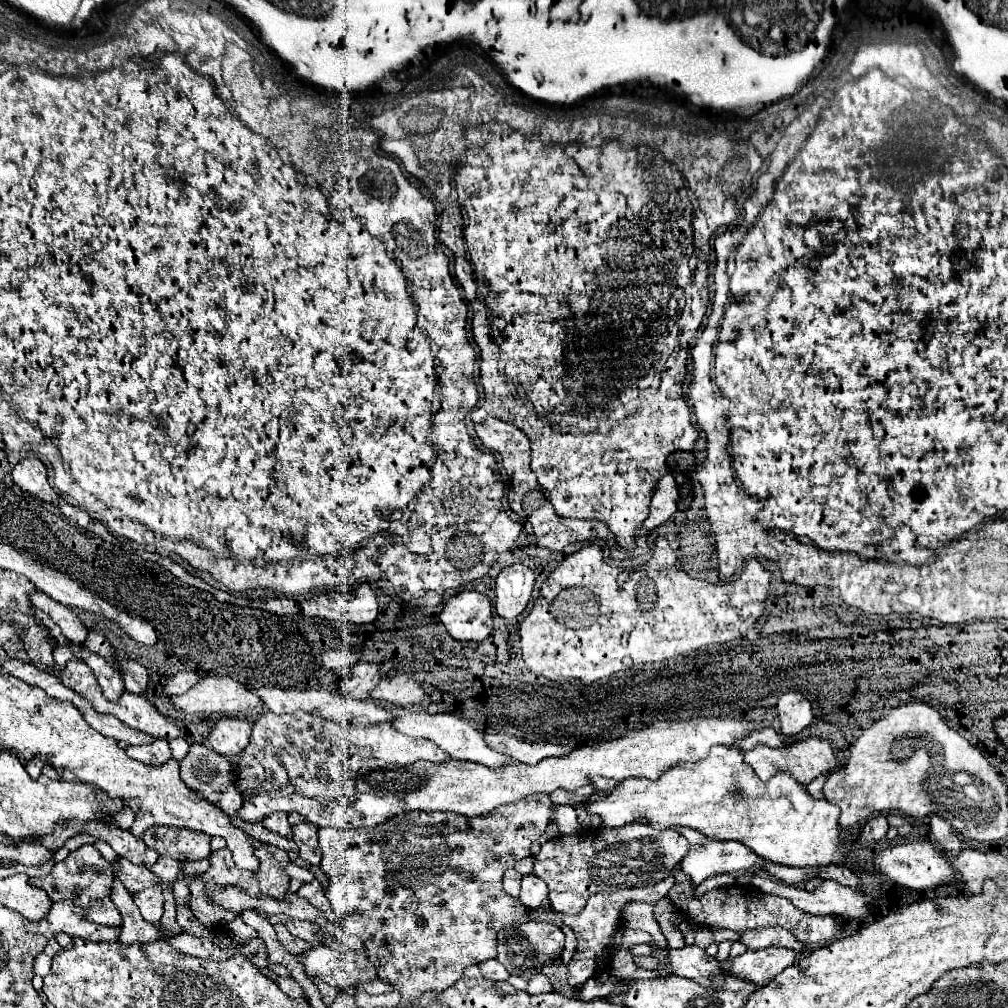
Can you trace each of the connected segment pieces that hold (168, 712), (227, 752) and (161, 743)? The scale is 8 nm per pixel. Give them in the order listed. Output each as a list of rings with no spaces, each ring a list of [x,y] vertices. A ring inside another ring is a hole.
[[[207,676],[207,678],[203,678],[203,680],[199,680],[191,690],[187,690],[185,694],[179,694],[179,696],[173,696],[170,698],[168,696],[159,696],[154,694],[154,705],[157,708],[157,711],[169,718],[173,719],[186,719],[193,720],[193,716],[197,716],[197,714],[231,714],[231,712],[243,712],[243,710],[249,710],[249,708],[255,708],[261,700],[259,700],[259,696],[255,696],[247,686],[243,686],[243,684],[239,684],[239,682],[235,682],[235,680],[231,680],[231,678],[227,678],[227,676]]]
[[[221,718],[211,734],[209,746],[223,756],[235,756],[245,750],[251,736],[251,724],[241,718]]]
[[[155,740],[155,744],[149,746],[127,746],[127,756],[133,760],[139,760],[147,766],[161,766],[171,760],[171,748],[165,740]]]

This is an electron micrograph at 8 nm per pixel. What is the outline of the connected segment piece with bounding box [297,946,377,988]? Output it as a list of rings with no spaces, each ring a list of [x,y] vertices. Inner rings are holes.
[[[317,946],[311,948],[307,952],[301,952],[297,956],[305,968],[305,974],[309,978],[321,978],[323,982],[327,982],[329,986],[343,986],[345,974],[355,974],[359,980],[371,980],[377,978],[377,970],[375,966],[369,962],[367,968],[363,972],[359,972],[355,968],[355,958],[345,956],[343,952],[335,952],[331,948],[325,946]]]

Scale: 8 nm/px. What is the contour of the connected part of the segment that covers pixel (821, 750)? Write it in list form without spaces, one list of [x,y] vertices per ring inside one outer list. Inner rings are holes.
[[[807,738],[807,740],[799,740],[793,742],[789,746],[783,748],[769,748],[769,746],[757,746],[753,750],[745,752],[745,762],[755,770],[755,774],[761,780],[769,780],[773,778],[777,772],[789,772],[801,786],[807,786],[811,780],[815,780],[821,774],[829,774],[835,772],[839,768],[843,768],[843,764],[839,764],[839,760],[835,758],[831,746],[827,740],[821,738]]]

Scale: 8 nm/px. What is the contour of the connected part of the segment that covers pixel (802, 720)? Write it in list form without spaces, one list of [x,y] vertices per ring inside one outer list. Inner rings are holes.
[[[799,692],[783,694],[779,698],[775,710],[777,710],[779,722],[781,722],[781,732],[785,736],[795,736],[813,722],[811,702]]]

